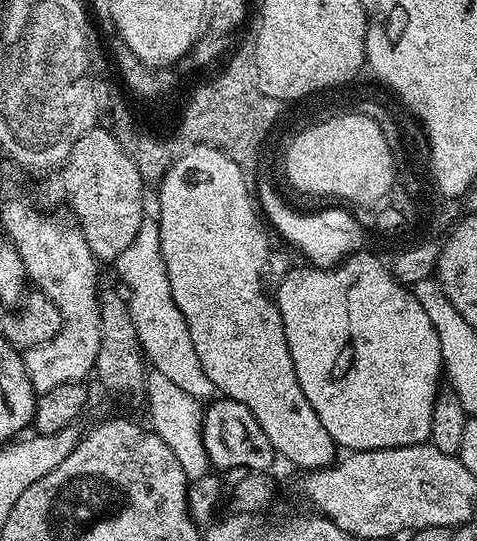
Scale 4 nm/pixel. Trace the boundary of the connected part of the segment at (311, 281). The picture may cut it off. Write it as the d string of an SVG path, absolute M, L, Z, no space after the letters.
M368 250L354 252L353 255L342 260L340 264L333 265L332 268L304 267L293 266L280 280L275 288L277 290L275 303L281 315L287 346L293 359L295 374L299 378L299 386L303 390L303 394L307 394L307 402L311 402L311 406L315 406L315 414L319 414L319 422L323 422L323 426L327 426L327 434L331 434L333 441L342 449L354 452L374 452L380 448L398 448L399 446L426 443L431 430L431 410L439 391L437 379L442 379L443 367L439 334L435 332L422 301L417 296L413 297L409 293L412 291L396 280L386 261L384 264L379 257L372 256Z

